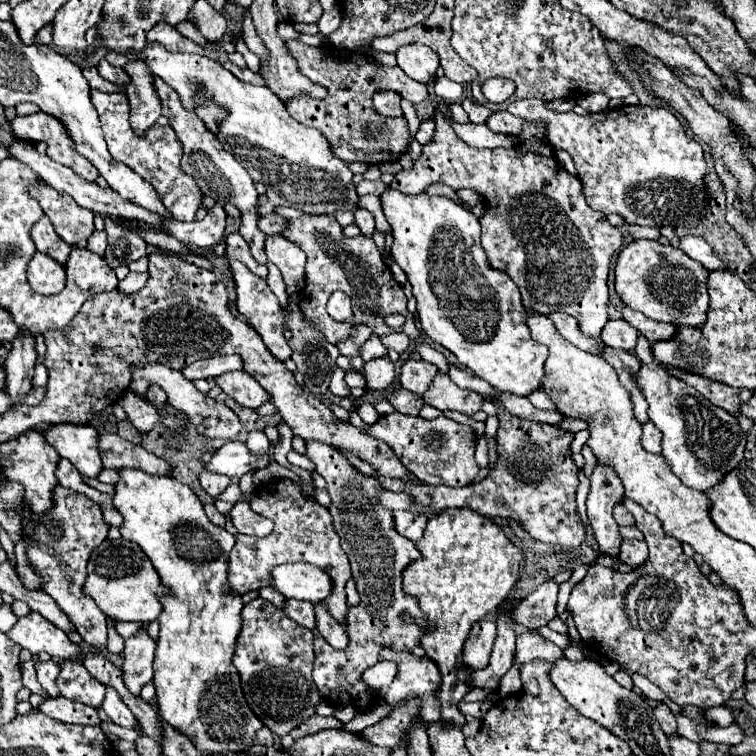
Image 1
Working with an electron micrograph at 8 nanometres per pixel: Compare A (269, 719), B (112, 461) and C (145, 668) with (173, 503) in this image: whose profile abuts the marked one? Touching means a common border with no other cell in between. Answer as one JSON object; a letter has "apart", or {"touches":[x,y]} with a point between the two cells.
{"A":{"touches":[239,672]},"B":{"touches":[144,471]},"C":{"touches":[153,660]}}

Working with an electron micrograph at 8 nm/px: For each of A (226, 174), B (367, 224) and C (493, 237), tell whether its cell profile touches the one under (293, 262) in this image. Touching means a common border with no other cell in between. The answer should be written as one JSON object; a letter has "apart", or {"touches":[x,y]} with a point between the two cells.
{"A":{"touches":[264,247]},"B":"apart","C":"apart"}

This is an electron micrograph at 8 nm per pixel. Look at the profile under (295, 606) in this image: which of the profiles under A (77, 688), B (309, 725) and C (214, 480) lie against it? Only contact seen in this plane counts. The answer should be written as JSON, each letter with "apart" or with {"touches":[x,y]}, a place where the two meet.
{"A":"apart","B":"apart","C":"apart"}

